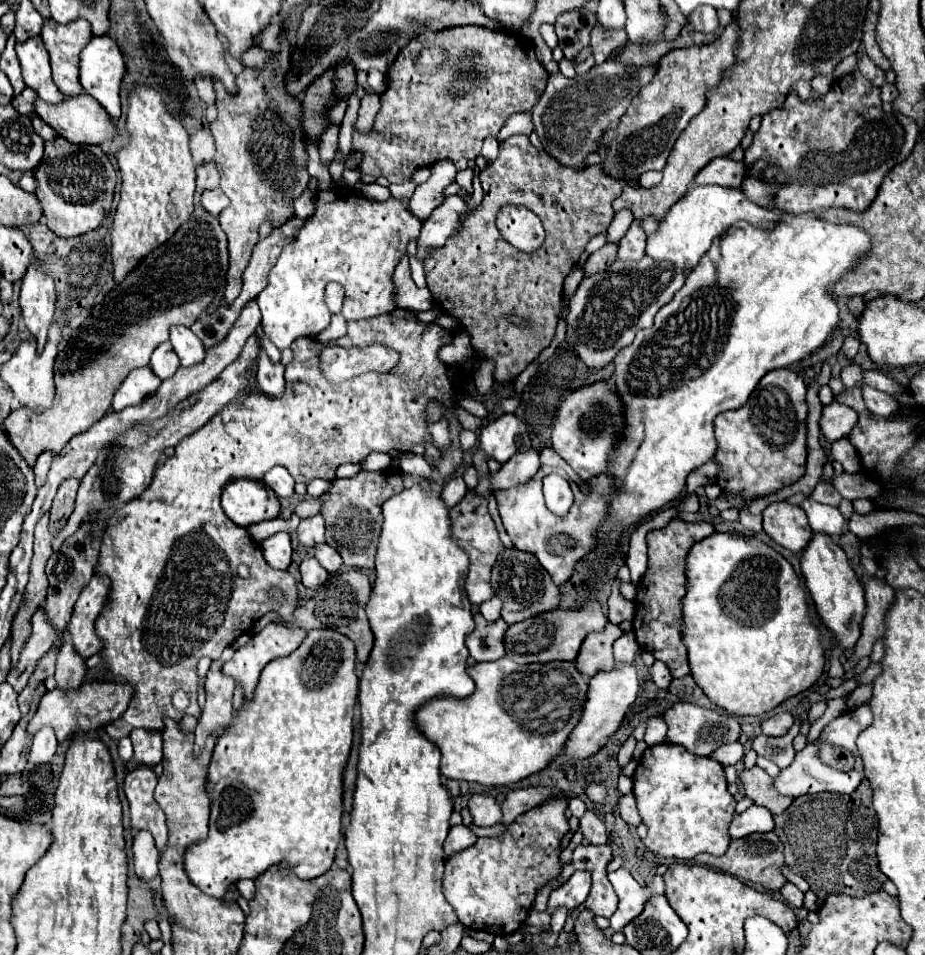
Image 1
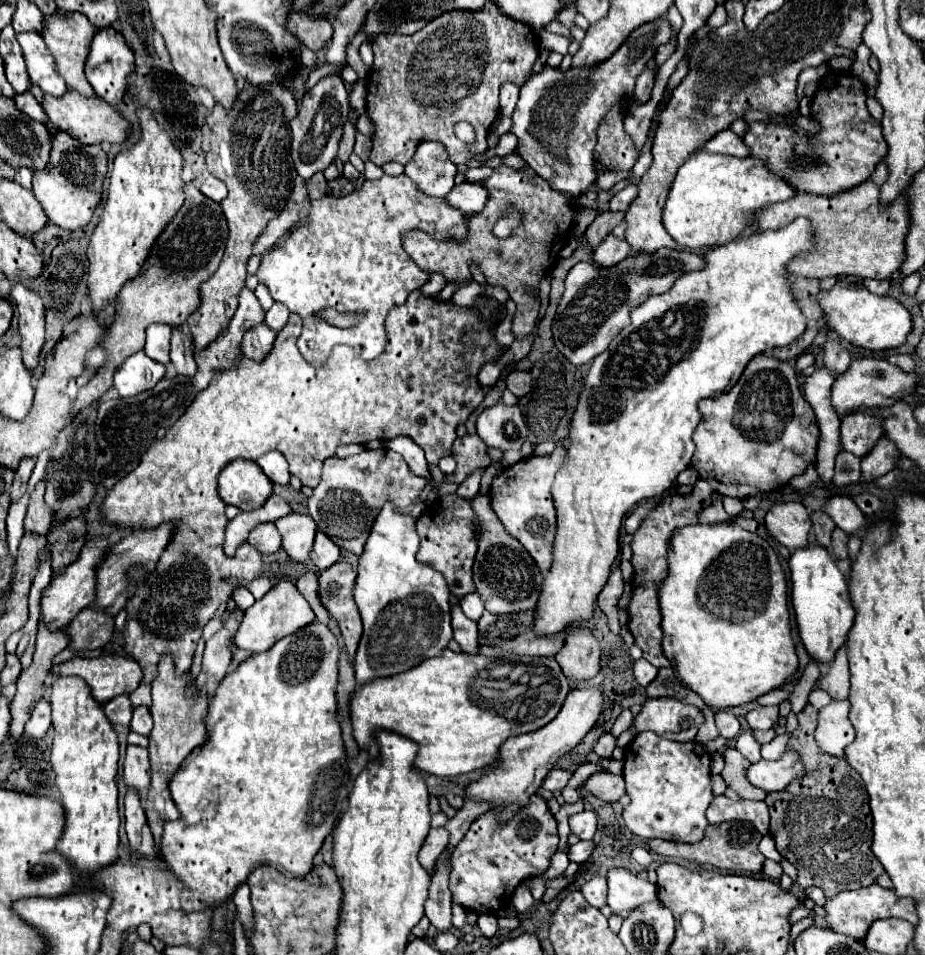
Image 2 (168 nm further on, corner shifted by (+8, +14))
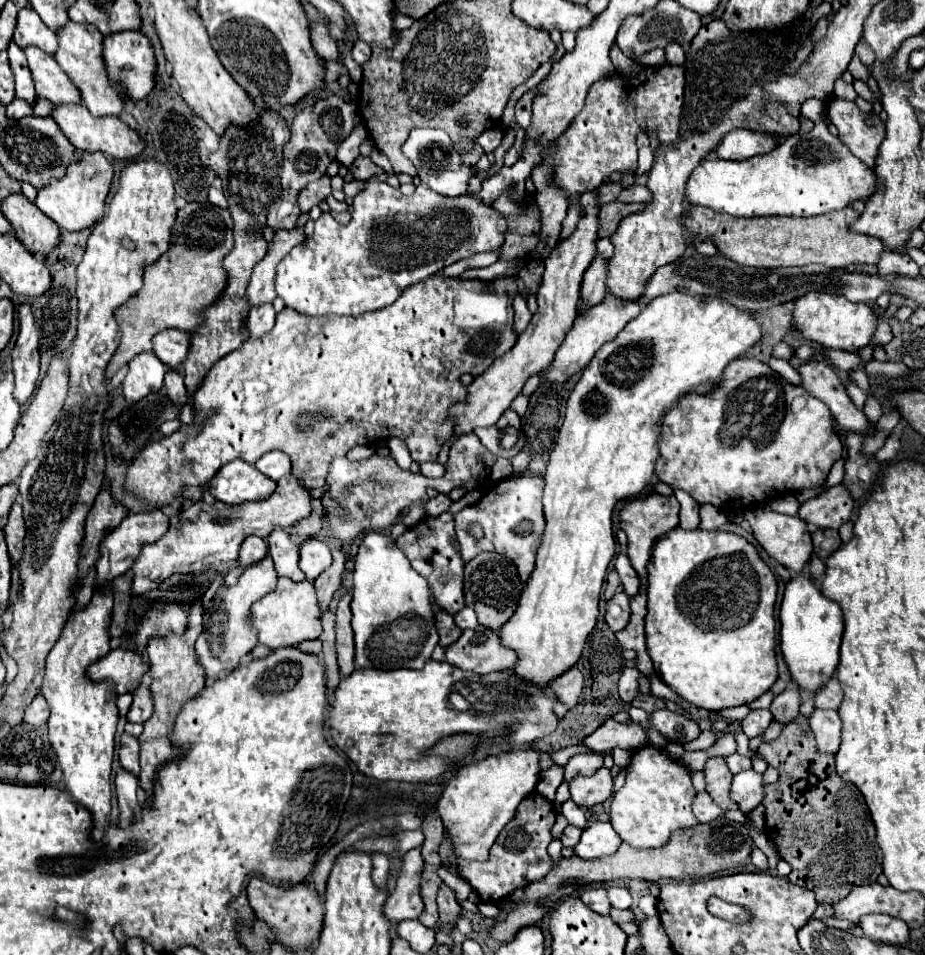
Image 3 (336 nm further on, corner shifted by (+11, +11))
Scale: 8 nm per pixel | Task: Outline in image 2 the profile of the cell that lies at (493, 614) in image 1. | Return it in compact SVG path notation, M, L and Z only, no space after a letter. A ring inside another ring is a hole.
M470 593L468 597L464 597L460 601L460 607L462 611L472 619L472 621L478 621L480 615L484 613L484 603L480 601L480 595L478 593Z

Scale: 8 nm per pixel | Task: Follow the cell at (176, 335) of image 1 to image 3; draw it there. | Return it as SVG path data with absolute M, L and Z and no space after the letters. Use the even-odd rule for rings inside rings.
M171 368L171 372L165 374L165 388L167 388L167 396L175 402L175 404L185 404L185 396L187 396L187 388L183 382L183 376L179 374L177 368Z

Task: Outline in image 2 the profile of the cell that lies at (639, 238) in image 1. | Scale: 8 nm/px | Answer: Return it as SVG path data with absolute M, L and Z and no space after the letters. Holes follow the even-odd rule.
M608 235L594 251L594 263L598 267L608 267L608 265L616 265L622 259L626 259L630 253L630 245L626 241L616 239L614 235Z

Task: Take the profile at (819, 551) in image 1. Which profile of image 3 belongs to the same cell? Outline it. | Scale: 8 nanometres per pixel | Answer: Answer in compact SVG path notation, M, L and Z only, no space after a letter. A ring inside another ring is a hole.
M809 572L791 578L781 602L781 652L791 676L801 688L817 690L835 672L843 636L843 612L835 600L823 596Z

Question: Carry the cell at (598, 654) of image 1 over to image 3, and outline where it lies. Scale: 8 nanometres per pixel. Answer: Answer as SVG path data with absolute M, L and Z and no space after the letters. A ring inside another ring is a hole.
M577 666L569 668L561 676L553 680L553 690L561 702L565 702L569 708L573 708L581 696L583 690L583 674Z

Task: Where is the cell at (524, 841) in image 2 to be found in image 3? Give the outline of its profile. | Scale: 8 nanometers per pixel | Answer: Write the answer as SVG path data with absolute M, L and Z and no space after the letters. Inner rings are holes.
M531 792L517 808L517 816L503 828L503 832L495 840L485 862L459 862L459 876L477 892L481 902L497 904L503 898L511 896L513 890L547 876L547 872L551 870L547 846L553 840L551 826L555 824L555 816L557 814L553 804L545 800L539 792Z

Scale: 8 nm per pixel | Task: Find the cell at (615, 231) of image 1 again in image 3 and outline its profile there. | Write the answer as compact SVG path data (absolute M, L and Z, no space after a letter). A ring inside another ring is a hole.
M633 186L633 188L627 188L623 190L619 196L617 196L617 202L649 202L649 190L645 186Z

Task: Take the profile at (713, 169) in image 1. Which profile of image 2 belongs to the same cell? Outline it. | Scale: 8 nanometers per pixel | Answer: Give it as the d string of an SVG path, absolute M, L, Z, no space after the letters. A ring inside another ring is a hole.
M730 129L714 135L702 149L708 153L722 153L722 155L734 155L734 157L748 157L750 155L744 139L738 137L736 133L732 133Z

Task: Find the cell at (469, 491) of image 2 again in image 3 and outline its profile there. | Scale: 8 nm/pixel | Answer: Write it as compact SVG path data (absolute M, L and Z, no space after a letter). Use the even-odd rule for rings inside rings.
M437 494L435 498L431 498L431 500L427 502L425 510L427 510L429 516L439 516L439 514L447 512L447 510L451 508L451 504L453 504L453 500L449 498L449 494Z

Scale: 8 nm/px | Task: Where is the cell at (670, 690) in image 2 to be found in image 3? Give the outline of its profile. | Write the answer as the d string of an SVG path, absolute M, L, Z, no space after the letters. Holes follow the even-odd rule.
M639 694L631 704L637 706L637 708L643 708L647 714L651 714L651 712L663 708L665 700L659 698L659 696L653 696L653 694Z

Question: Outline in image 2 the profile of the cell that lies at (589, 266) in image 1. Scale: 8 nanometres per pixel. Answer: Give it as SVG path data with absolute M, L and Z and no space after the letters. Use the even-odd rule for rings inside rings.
M606 211L602 215L598 215L590 227L586 229L586 239L588 239L588 245L596 247L600 245L608 235L610 231L624 219L624 211Z

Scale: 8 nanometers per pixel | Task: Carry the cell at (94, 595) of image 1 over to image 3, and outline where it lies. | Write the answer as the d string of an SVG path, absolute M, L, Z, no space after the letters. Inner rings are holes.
M293 476L281 478L277 482L277 490L267 500L245 502L243 506L229 506L223 502L215 502L215 506L209 506L205 502L189 504L169 518L169 528L165 536L161 536L153 544L143 544L141 554L131 566L131 592L133 596L137 592L145 594L151 588L157 588L163 580L167 580L173 574L199 574L221 562L237 560L241 544L249 534L267 538L275 526L291 528L291 524L297 524L303 516L309 514L309 490L305 490Z

